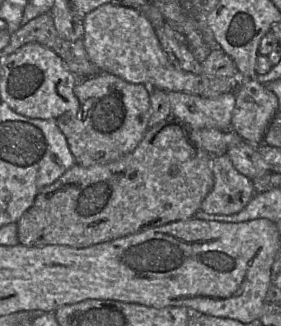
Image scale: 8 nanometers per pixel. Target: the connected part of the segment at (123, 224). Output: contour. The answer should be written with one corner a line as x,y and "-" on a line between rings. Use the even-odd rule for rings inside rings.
171,115
149,127
137,147
122,158
91,166
75,164
55,182
40,189
32,206
18,220
19,244
29,247
65,245
85,248
194,217
212,190
214,177
211,169
212,155
193,142
190,131
188,125

